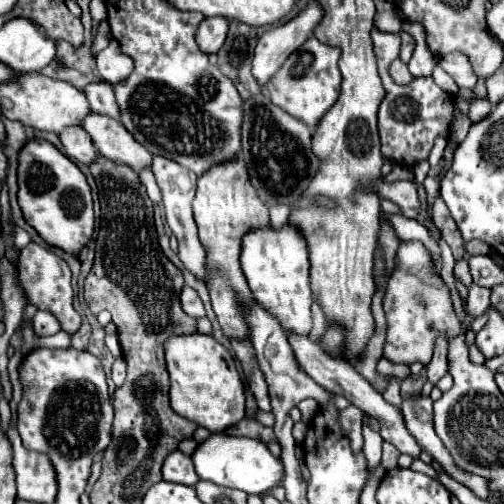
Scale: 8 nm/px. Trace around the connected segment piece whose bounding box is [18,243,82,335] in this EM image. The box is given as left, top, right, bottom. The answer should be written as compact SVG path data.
M30 243L22 249L20 253L20 261L18 261L18 269L20 269L20 283L28 295L28 301L32 305L36 305L40 311L48 311L52 313L62 331L66 333L76 333L82 325L80 315L74 311L72 305L72 285L70 285L70 267L66 265L64 259L60 259L58 255L54 255L52 251L40 247L38 243Z

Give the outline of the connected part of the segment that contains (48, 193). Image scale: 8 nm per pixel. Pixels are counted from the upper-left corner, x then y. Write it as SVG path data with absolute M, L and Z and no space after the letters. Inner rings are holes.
M30 139L20 151L18 165L18 203L24 219L52 247L58 247L74 257L82 255L94 233L94 209L86 175L48 141Z

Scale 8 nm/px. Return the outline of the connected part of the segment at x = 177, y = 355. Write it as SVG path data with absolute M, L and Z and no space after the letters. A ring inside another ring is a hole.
M192 333L186 337L172 337L166 343L166 367L170 373L170 403L178 415L212 433L220 433L244 419L246 397L238 363L212 335Z

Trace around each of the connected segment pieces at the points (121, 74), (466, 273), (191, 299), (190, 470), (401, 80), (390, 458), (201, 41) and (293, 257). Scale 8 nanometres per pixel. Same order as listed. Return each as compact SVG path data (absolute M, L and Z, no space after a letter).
M110 41L110 45L96 55L96 69L102 81L114 85L126 79L128 73L134 69L134 65L132 65L132 59L120 51L118 43Z
M464 259L456 261L454 277L456 277L462 285L466 285L466 287L470 287L470 285L472 285L472 277L470 277L470 269L468 269L468 261L464 261Z
M184 287L184 289L182 289L182 295L180 295L180 301L182 301L182 309L184 309L190 317L198 319L198 317L204 317L204 315L206 315L206 313L204 313L204 305L202 305L202 301L200 301L200 297L198 297L198 293L196 293L194 289Z
M174 451L170 453L170 457L166 457L164 467L162 467L164 479L172 481L172 483L182 483L182 485L190 485L194 487L198 483L198 473L192 465L192 459L186 457L182 451Z
M396 59L396 61L390 65L390 77L392 77L398 85L408 85L408 83L414 79L414 75L408 71L408 67L406 67L400 59Z
M384 443L384 449L382 449L382 465L384 465L384 469L396 467L398 457L400 457L398 449L394 449L394 445L390 445L390 443Z
M208 17L196 31L196 43L204 53L218 53L222 47L230 21L226 17Z
M286 223L280 229L256 227L254 231L242 237L242 253L240 265L246 275L246 281L252 289L254 299L264 305L272 315L278 317L284 331L294 331L300 335L308 335L312 329L312 289L310 289L310 261L308 261L308 245L294 225Z

